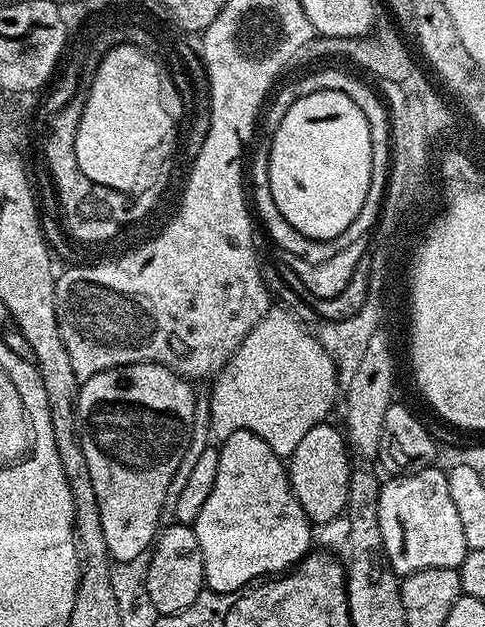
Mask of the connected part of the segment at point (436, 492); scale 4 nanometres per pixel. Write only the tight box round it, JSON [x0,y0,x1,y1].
[380,464,466,576]

